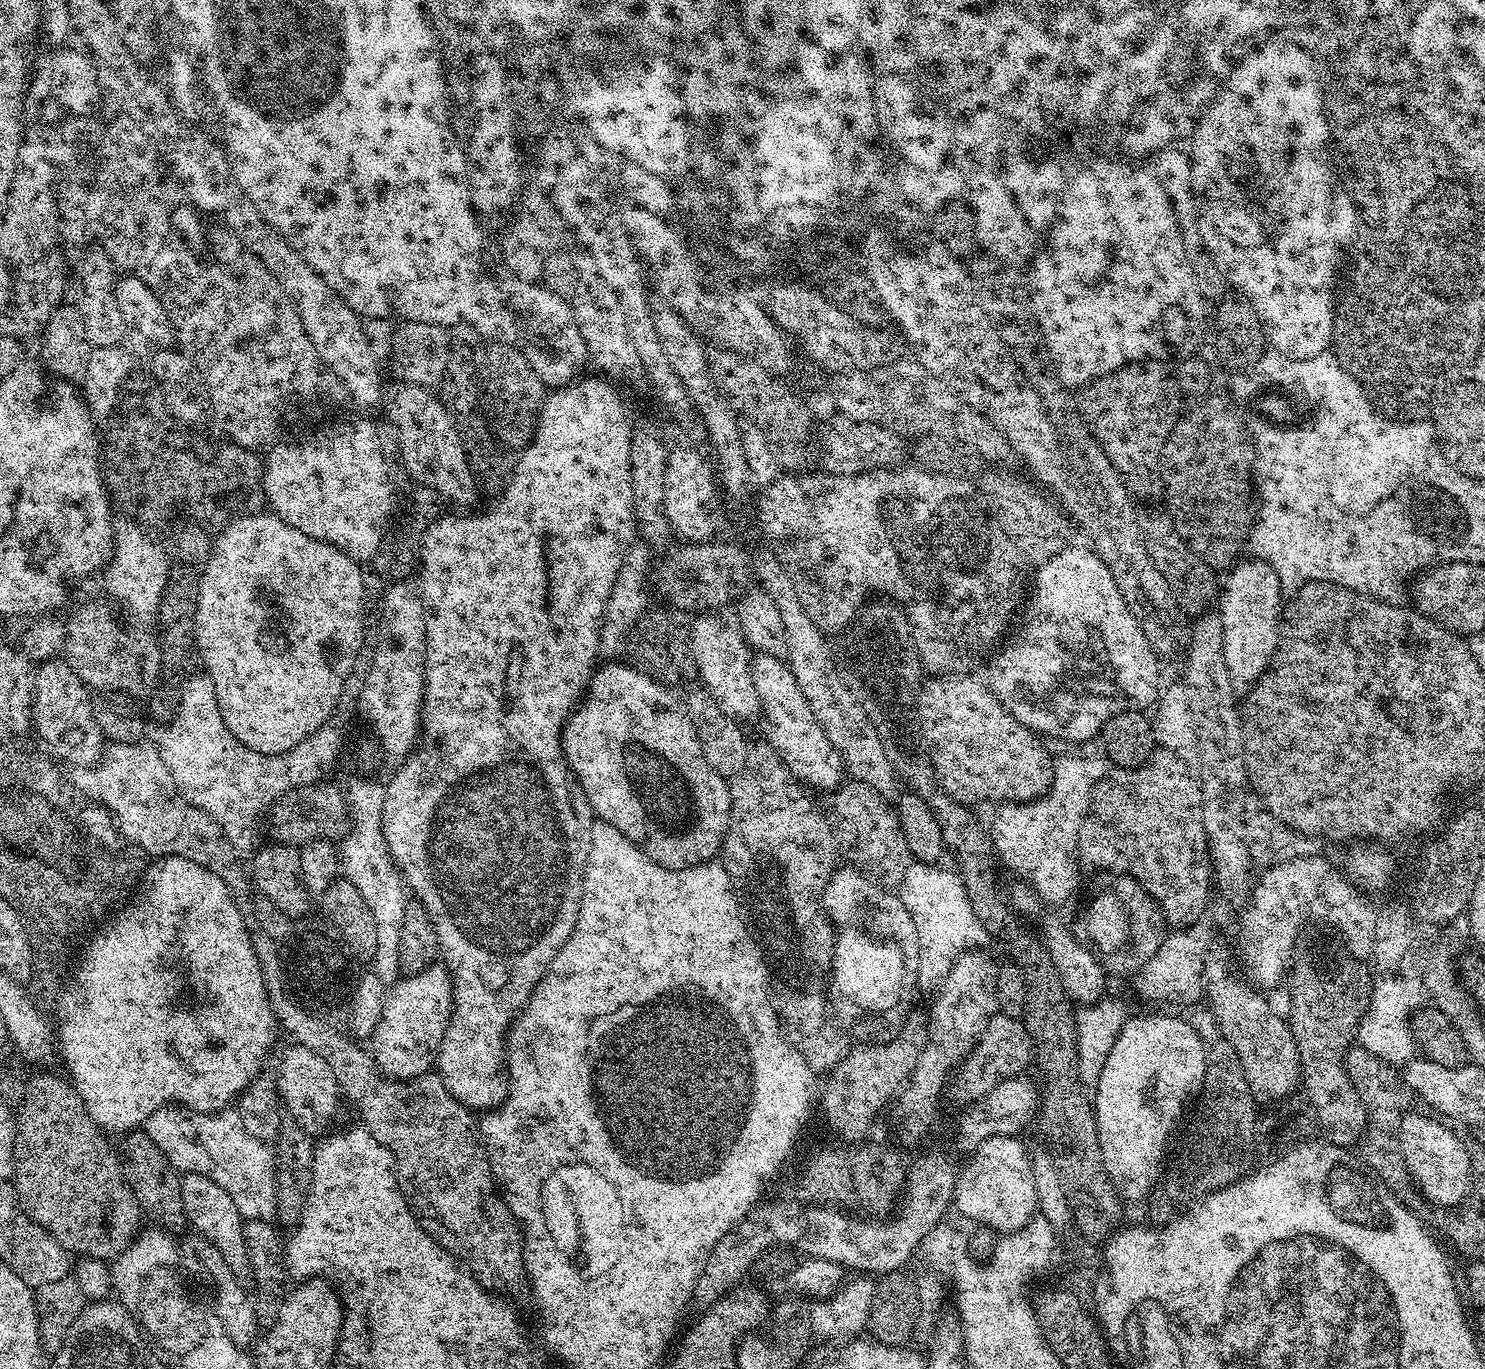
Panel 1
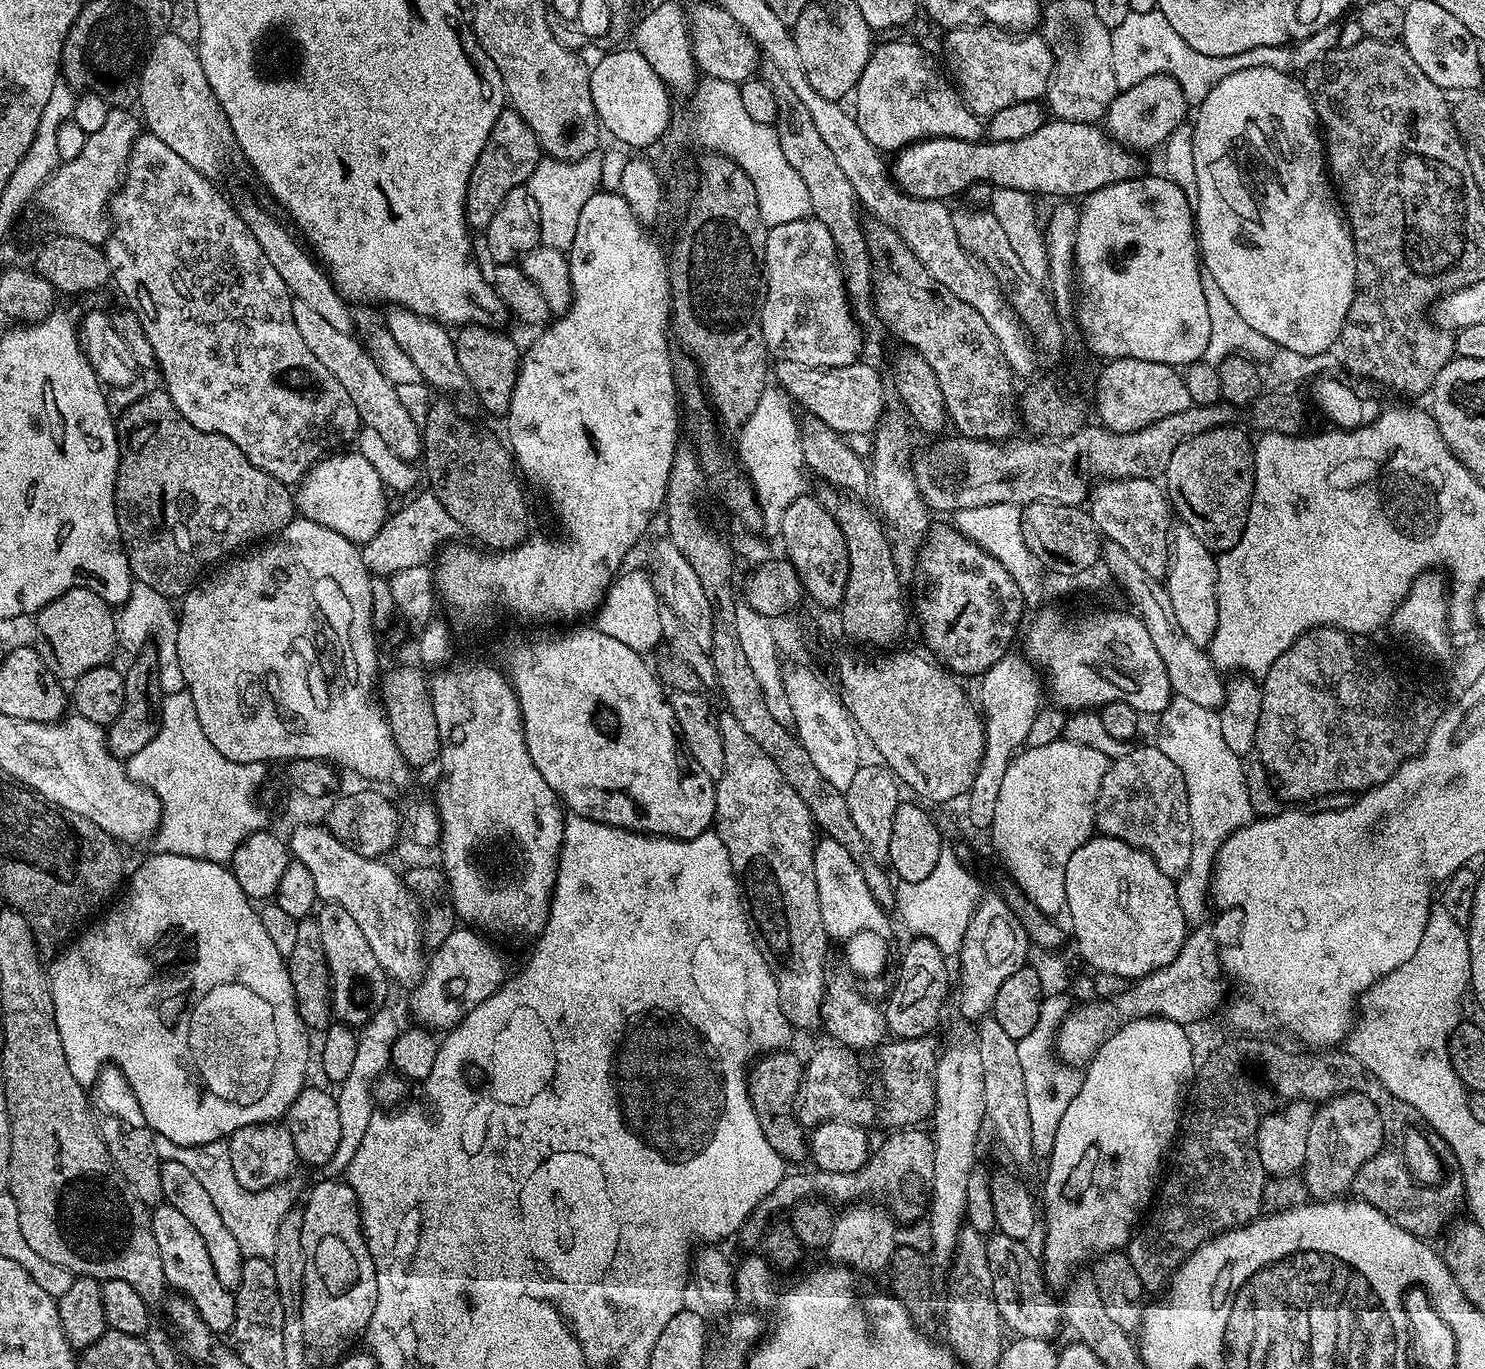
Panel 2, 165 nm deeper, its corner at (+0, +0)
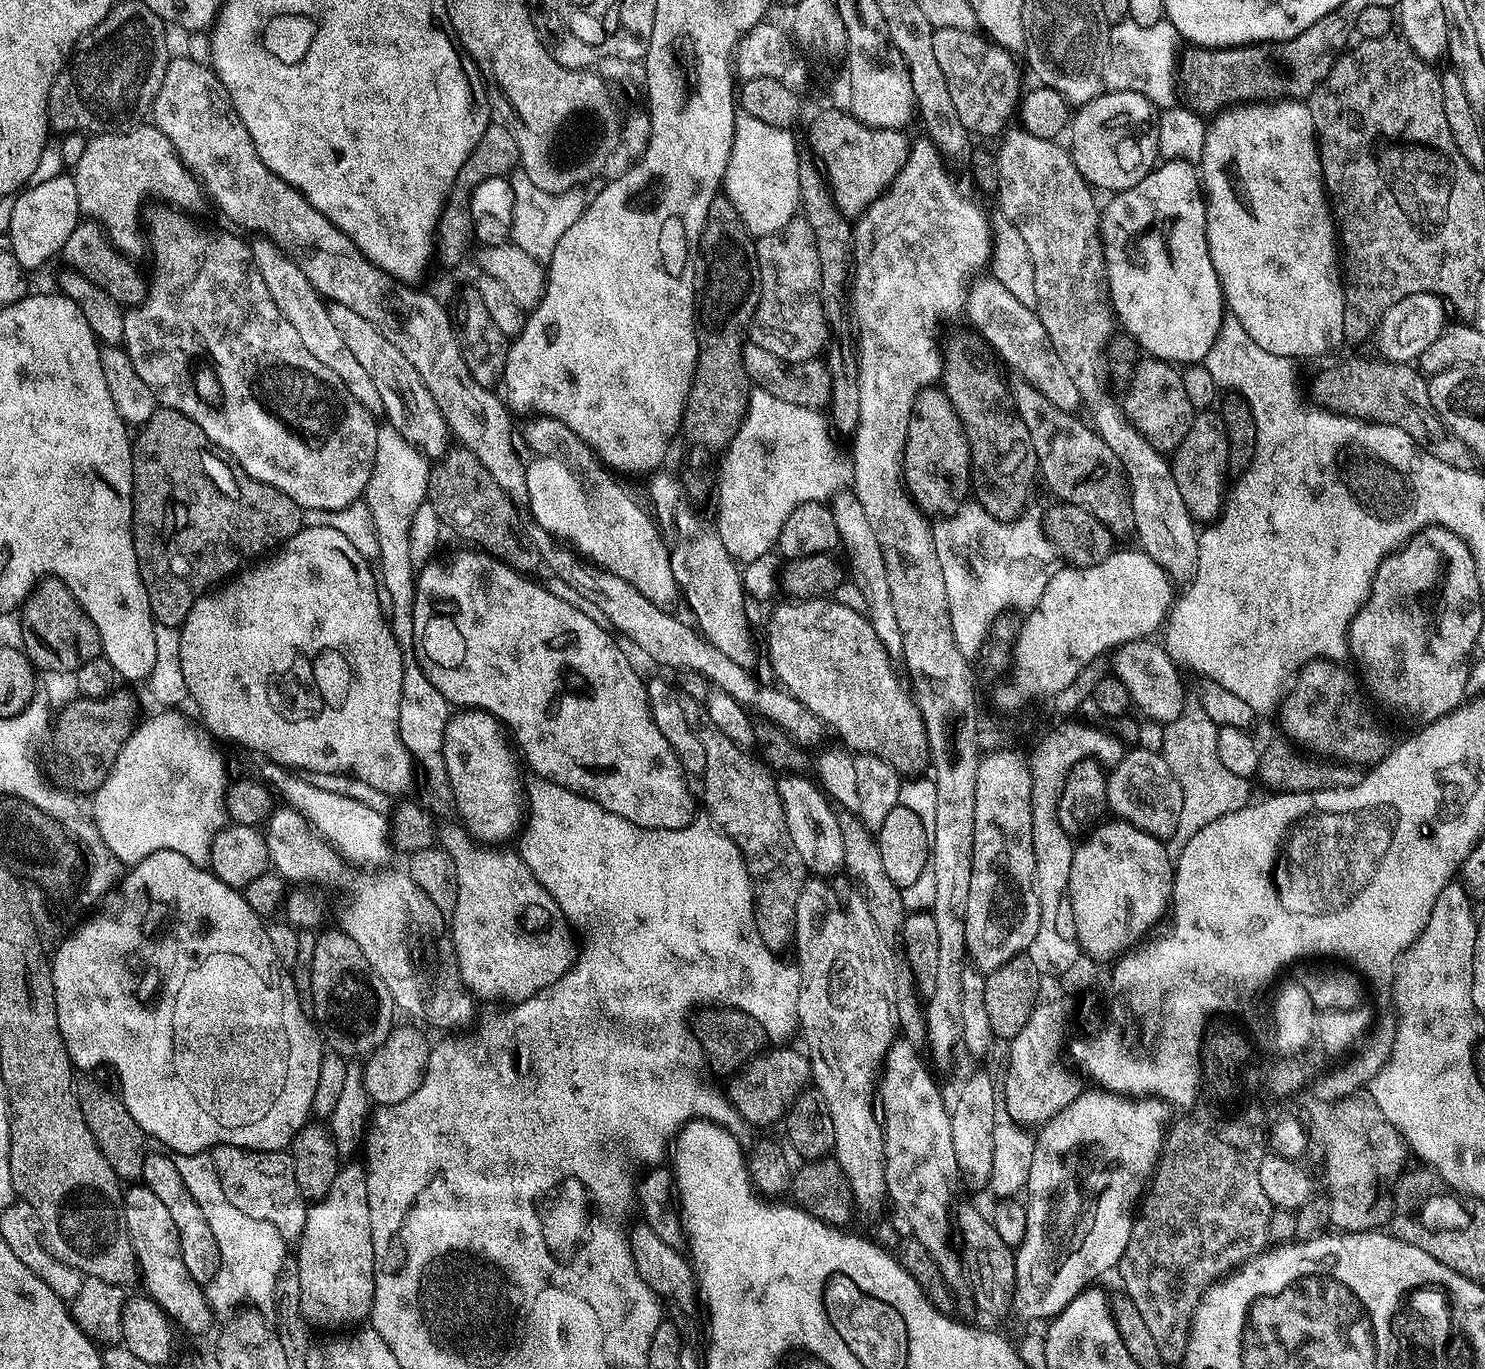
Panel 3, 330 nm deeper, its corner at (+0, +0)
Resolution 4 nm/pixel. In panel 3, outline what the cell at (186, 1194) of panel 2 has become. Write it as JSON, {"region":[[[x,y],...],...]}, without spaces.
{"region":[[[149,1151],[145,1155],[140,1180],[143,1187],[154,1190],[154,1194],[166,1205],[166,1210],[178,1232],[182,1262],[186,1264],[190,1278],[196,1284],[207,1286],[220,1264],[214,1234],[210,1234],[210,1226],[207,1225],[198,1202],[194,1202],[194,1198],[190,1198],[190,1190],[186,1190],[186,1182],[182,1182],[182,1177],[178,1174],[178,1166],[174,1166],[171,1155],[160,1152]]]}

